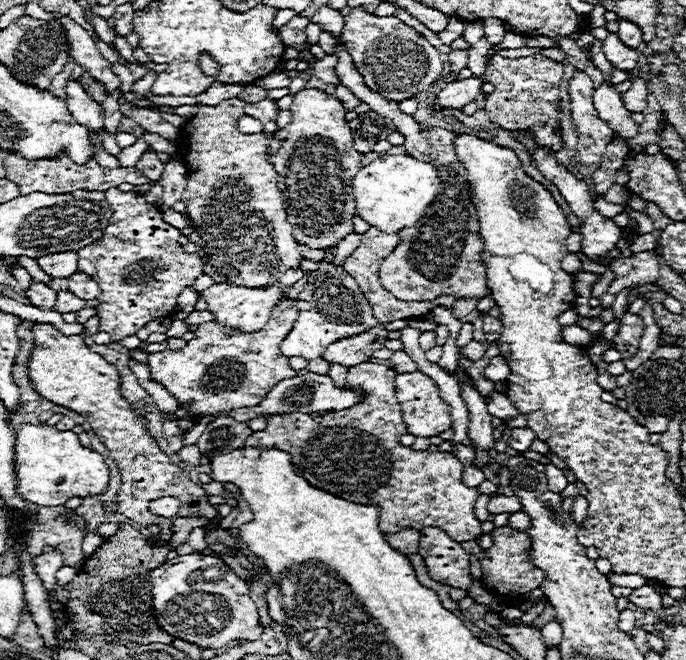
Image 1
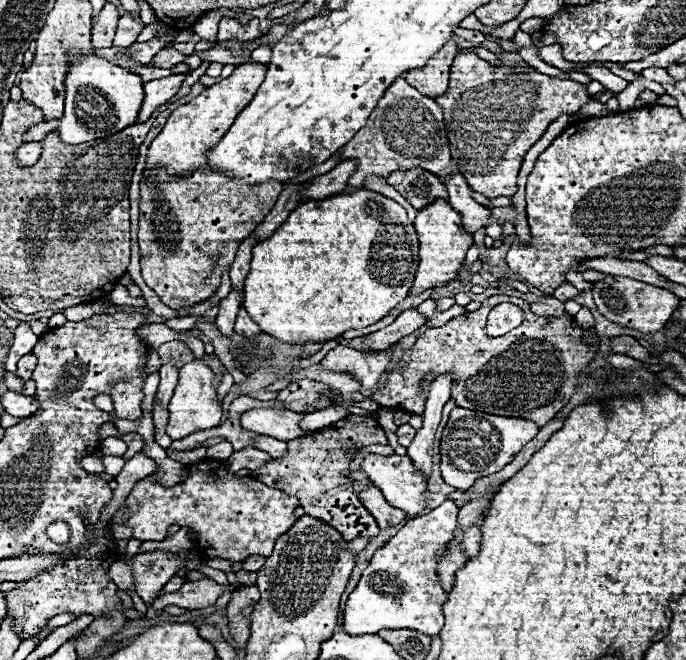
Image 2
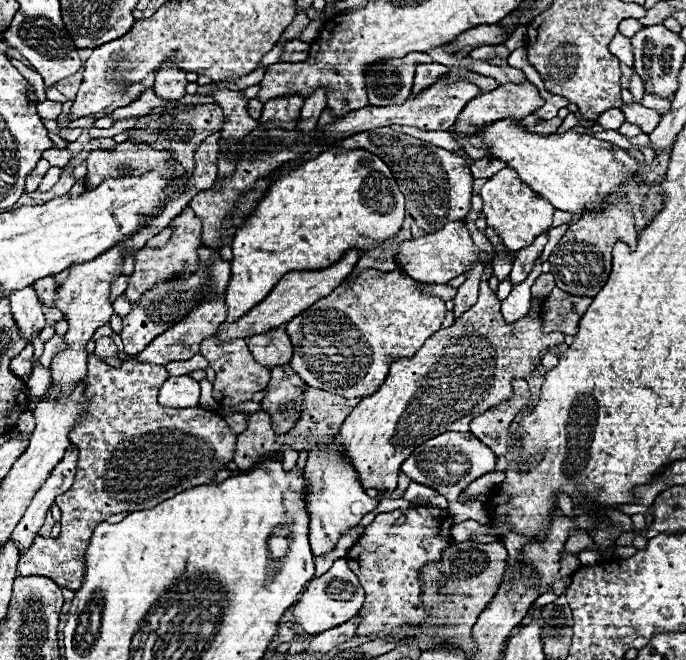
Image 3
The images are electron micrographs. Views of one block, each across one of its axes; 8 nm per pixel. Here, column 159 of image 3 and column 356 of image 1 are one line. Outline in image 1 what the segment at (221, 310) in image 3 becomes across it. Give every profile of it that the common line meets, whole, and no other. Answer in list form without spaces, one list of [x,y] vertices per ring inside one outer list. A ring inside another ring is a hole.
[[[376,326],[376,330],[368,330],[368,334],[358,334],[356,338],[344,338],[340,342],[334,342],[324,350],[322,358],[330,364],[342,364],[346,368],[356,366],[370,360],[372,352],[382,348],[382,344],[388,340],[386,334],[388,332],[382,326]]]

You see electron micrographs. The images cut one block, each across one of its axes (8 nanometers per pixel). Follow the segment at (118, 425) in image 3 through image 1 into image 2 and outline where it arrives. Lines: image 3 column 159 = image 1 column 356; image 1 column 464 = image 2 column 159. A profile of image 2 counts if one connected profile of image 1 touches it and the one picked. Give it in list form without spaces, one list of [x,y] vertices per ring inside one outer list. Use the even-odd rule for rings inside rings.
[[[202,460],[198,464],[188,466],[188,478],[176,486],[164,488],[160,484],[154,482],[154,474],[144,478],[142,482],[136,484],[136,488],[130,492],[126,506],[130,510],[128,514],[128,522],[126,526],[130,526],[134,530],[134,538],[136,540],[164,540],[166,538],[166,530],[170,524],[178,524],[178,526],[188,526],[198,534],[198,544],[200,550],[208,552],[210,548],[216,550],[216,554],[204,554],[208,558],[226,558],[226,560],[246,560],[252,554],[264,556],[268,558],[268,554],[272,554],[274,542],[286,534],[294,524],[296,524],[296,516],[294,510],[300,506],[296,496],[290,496],[282,490],[270,488],[258,480],[254,480],[252,476],[236,476],[230,474],[222,462],[216,460]]]

